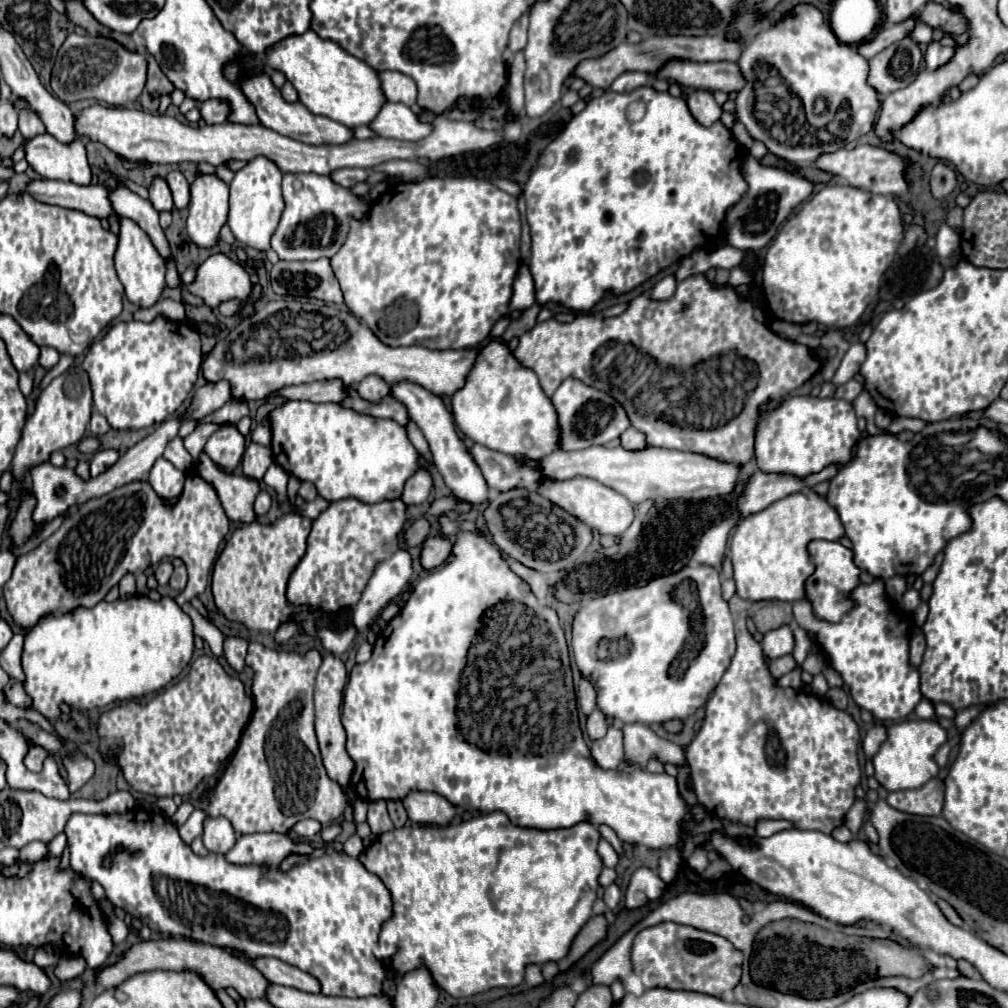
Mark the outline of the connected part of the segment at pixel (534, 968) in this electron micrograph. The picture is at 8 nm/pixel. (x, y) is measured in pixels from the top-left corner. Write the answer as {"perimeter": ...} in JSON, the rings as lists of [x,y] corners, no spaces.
{"perimeter":[[[529,964],[525,968],[525,982],[529,986],[539,986],[543,982],[543,976],[541,976],[541,968],[537,964]]]}

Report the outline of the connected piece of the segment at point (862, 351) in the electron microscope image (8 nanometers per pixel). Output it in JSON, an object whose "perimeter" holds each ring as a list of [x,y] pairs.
{"perimeter":[[[853,340],[847,354],[841,360],[841,366],[833,376],[833,384],[845,384],[847,380],[851,380],[859,372],[861,364],[865,362],[865,356],[867,356],[865,344],[861,340]]]}

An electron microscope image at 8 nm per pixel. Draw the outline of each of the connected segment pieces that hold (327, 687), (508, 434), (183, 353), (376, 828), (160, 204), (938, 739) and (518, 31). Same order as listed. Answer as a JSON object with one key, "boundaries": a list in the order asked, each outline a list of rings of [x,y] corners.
{"boundaries":[[[[323,660],[321,670],[317,674],[317,686],[315,686],[315,730],[317,730],[319,748],[321,748],[327,776],[341,786],[349,784],[349,778],[353,772],[353,760],[349,760],[349,754],[345,752],[345,730],[339,720],[345,682],[347,682],[345,664],[341,660]]],[[[491,340],[477,352],[477,360],[463,388],[451,394],[457,428],[475,444],[511,456],[543,458],[557,450],[557,412],[539,386],[537,374],[525,368],[501,340]]],[[[157,316],[153,322],[117,322],[103,338],[95,340],[83,360],[83,368],[89,372],[93,386],[93,406],[109,420],[111,428],[149,428],[159,426],[177,412],[183,400],[189,396],[201,366],[201,340],[195,328],[187,322],[171,322]]],[[[379,800],[379,802],[369,802],[367,824],[371,826],[371,832],[373,832],[375,836],[379,836],[379,834],[389,832],[389,830],[395,828],[393,822],[391,822],[391,818],[389,818],[389,814],[387,814],[387,806],[385,806],[383,800]]],[[[155,176],[151,186],[149,186],[149,200],[151,204],[161,212],[161,210],[173,210],[173,200],[171,200],[171,190],[169,184],[165,182],[163,176]]],[[[909,720],[889,726],[889,736],[881,744],[879,752],[873,758],[875,778],[887,792],[913,790],[927,784],[933,776],[939,774],[935,762],[935,752],[947,742],[947,732],[933,720]]],[[[521,16],[515,22],[515,26],[511,30],[511,36],[509,36],[509,50],[511,52],[519,52],[519,50],[525,48],[525,44],[527,44],[527,24],[529,24],[527,16]]]]}

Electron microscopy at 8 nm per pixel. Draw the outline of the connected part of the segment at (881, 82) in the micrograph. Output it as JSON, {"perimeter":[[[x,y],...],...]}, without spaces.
{"perimeter":[[[911,38],[899,40],[869,60],[867,84],[873,86],[879,94],[905,88],[915,80],[921,60],[923,54]]]}

